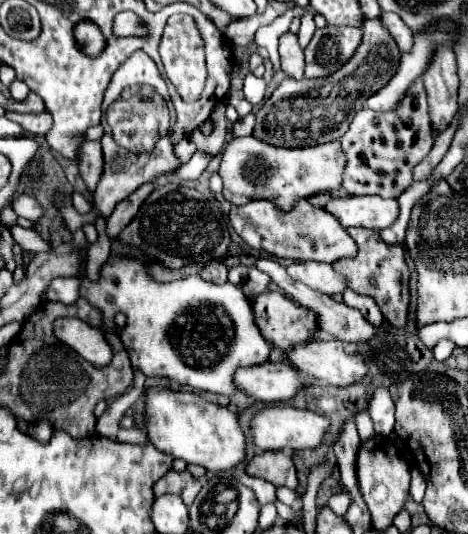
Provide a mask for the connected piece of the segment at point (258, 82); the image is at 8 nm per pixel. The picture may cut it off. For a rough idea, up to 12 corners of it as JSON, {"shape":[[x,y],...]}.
{"shape":[[256,75],[244,79],[244,95],[258,105],[266,95],[264,79]]}

